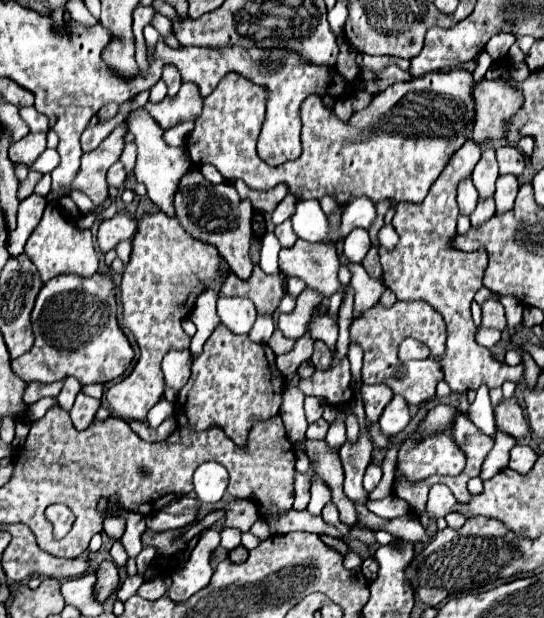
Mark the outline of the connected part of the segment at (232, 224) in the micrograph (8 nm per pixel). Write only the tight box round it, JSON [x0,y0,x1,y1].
[173,168,253,280]

